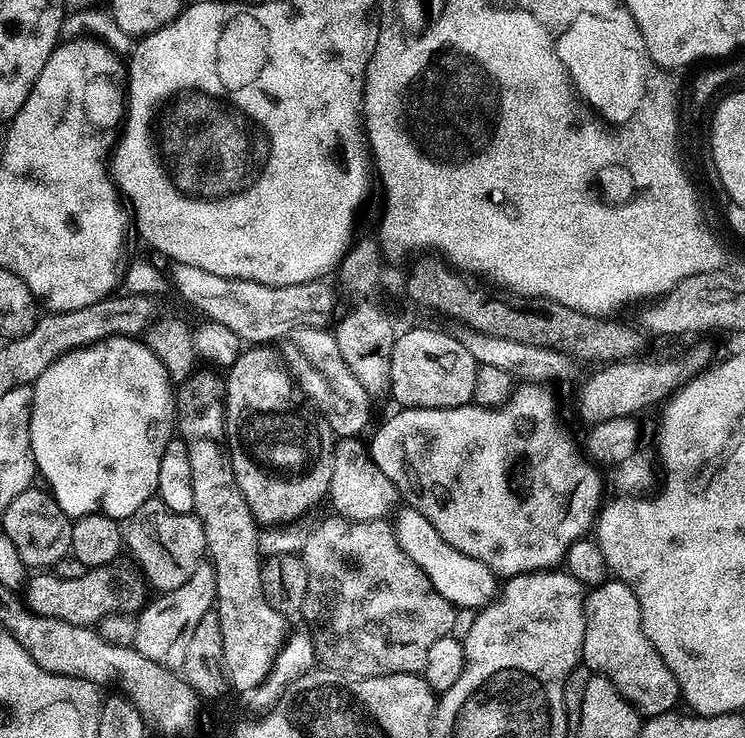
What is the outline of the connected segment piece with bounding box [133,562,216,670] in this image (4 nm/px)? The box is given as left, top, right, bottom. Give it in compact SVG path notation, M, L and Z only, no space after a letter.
M205 562L174 590L149 599L135 617L137 633L133 645L150 662L158 662L158 666L179 670L186 658L186 650L190 647L190 637L198 622L202 622L202 614L213 611L216 603L216 571L211 563Z

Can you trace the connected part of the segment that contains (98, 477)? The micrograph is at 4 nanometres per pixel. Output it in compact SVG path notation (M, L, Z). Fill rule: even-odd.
M108 336L97 344L88 344L84 348L76 348L52 365L36 379L32 389L32 417L30 418L30 446L34 454L34 462L39 475L46 480L47 491L62 506L62 510L70 518L77 518L92 513L111 516L117 521L123 521L132 516L142 502L153 499L157 495L158 462L162 462L162 454L168 441L173 439L176 423L176 398L173 381L168 378L168 371L158 362L158 358L146 347L143 339L131 336Z

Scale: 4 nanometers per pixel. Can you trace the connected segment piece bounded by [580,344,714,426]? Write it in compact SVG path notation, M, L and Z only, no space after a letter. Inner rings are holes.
M696 344L681 360L643 360L618 360L593 371L596 373L580 388L580 416L585 425L601 424L615 416L636 416L651 404L667 401L683 384L709 367L714 357L706 345Z

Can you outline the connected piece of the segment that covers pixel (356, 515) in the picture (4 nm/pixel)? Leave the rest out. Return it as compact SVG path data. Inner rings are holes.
M340 438L335 441L327 499L332 500L331 511L335 515L366 524L370 520L385 519L397 507L398 493L394 482L390 482L390 478L386 478L386 474L382 474L382 470L373 462L369 445L362 441L360 438Z

